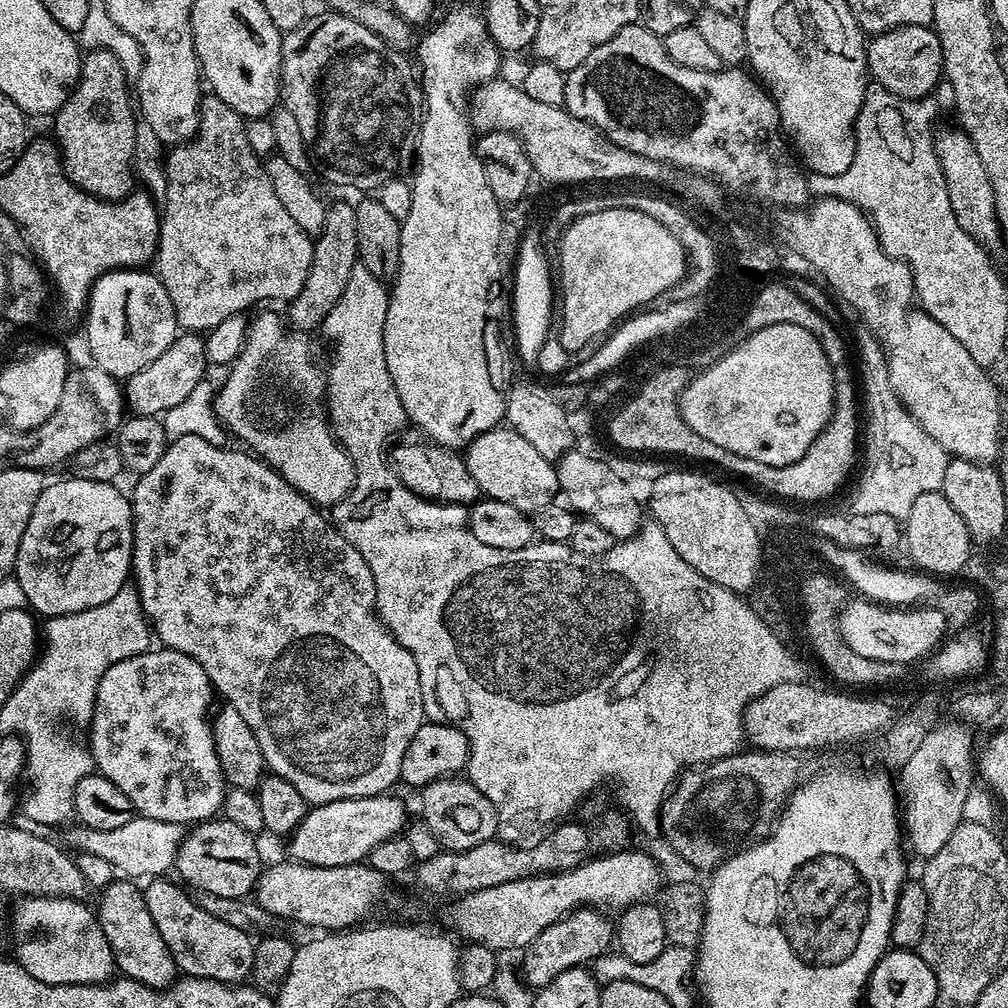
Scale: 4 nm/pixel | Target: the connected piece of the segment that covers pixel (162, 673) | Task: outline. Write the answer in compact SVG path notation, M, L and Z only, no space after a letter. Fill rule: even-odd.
M153 647L122 662L114 662L102 674L90 725L92 762L99 775L110 778L130 798L139 815L158 822L195 826L202 820L213 819L223 809L226 781L212 733L212 696L214 689L206 670L202 670L193 656L173 648Z

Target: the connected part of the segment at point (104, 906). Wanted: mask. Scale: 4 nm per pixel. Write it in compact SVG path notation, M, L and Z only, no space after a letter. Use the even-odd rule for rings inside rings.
M116 878L99 893L98 919L102 934L106 934L106 942L110 942L117 969L127 979L166 988L177 979L178 969L172 951L166 946L166 942L162 942L158 926L154 926L154 918L150 918L150 910L146 910L143 891L132 884L135 883L131 879Z

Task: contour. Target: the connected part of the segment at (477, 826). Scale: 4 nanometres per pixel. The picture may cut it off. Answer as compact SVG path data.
M445 778L430 782L419 789L422 822L430 826L434 838L438 838L441 849L449 852L465 852L487 840L497 839L500 823L496 808L467 778Z

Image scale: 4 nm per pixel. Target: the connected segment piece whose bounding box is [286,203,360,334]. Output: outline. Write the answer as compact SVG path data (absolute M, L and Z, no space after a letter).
M348 204L327 205L328 213L324 229L315 237L312 246L312 265L310 274L306 274L306 286L287 305L286 320L295 331L315 333L324 323L324 319L334 310L338 298L342 298L342 290L346 290L346 282L350 279L350 270L358 263L358 218L355 207Z

